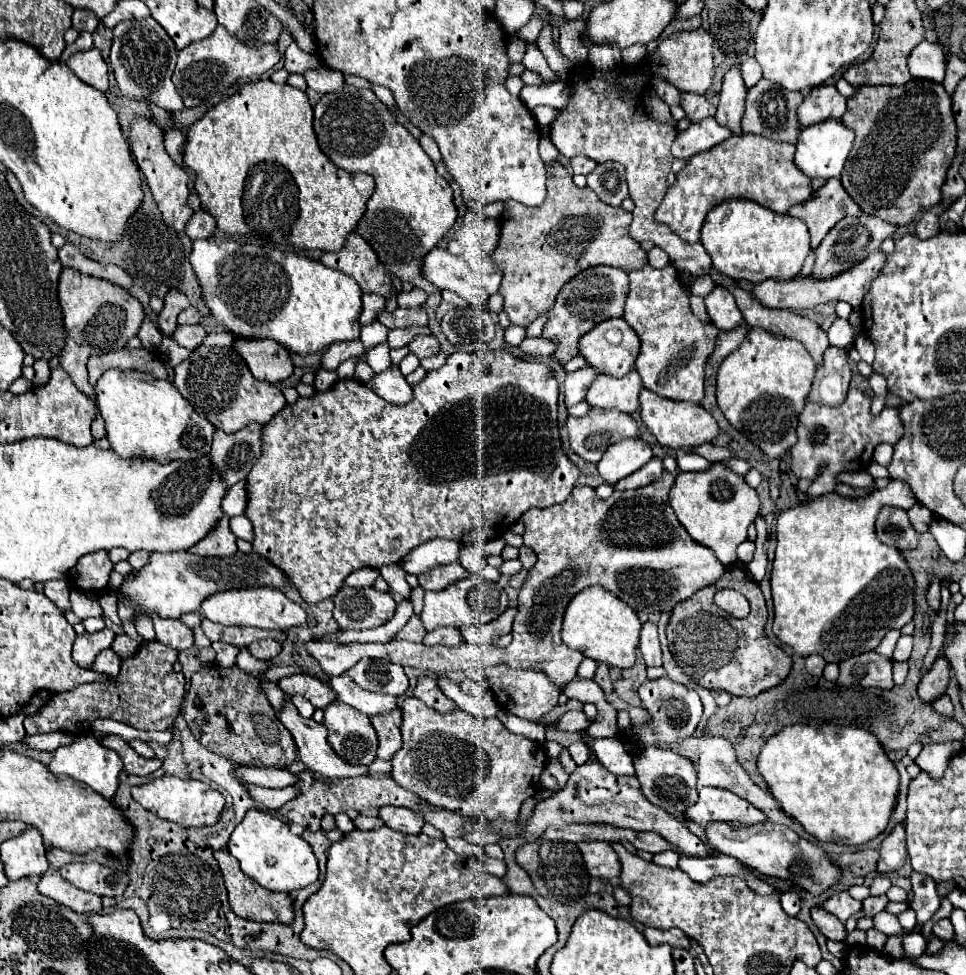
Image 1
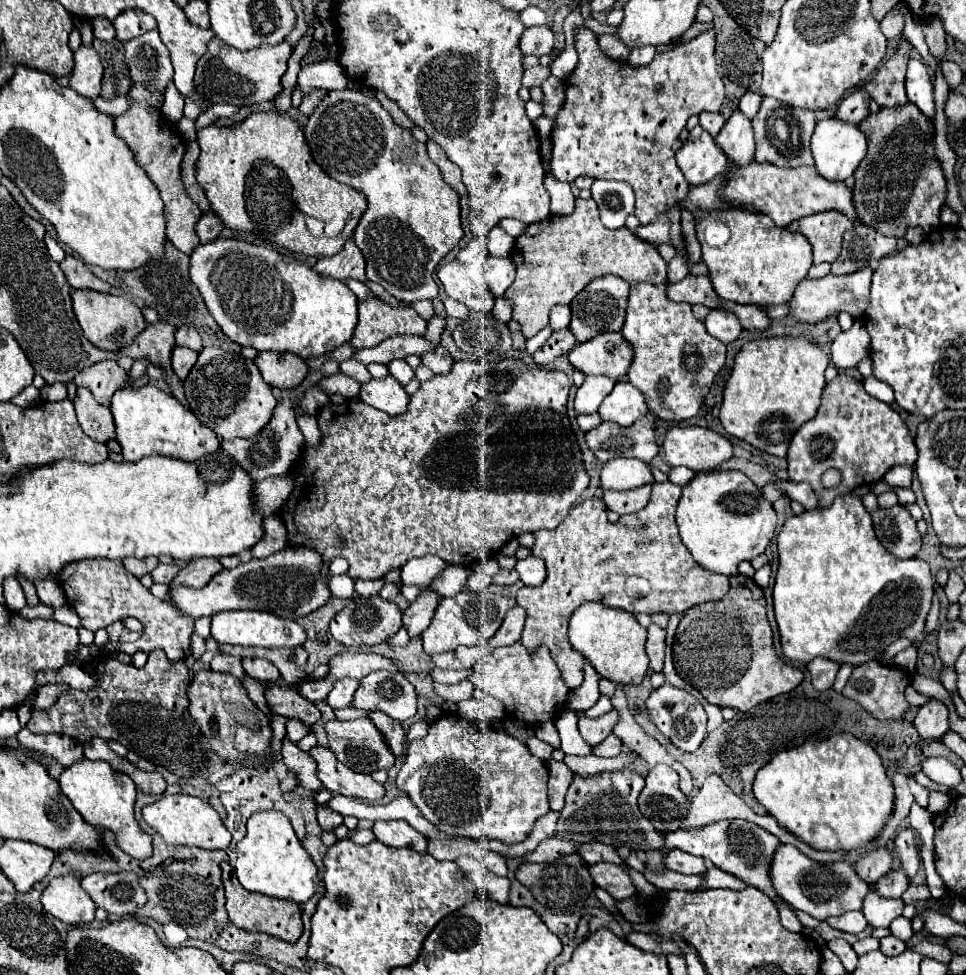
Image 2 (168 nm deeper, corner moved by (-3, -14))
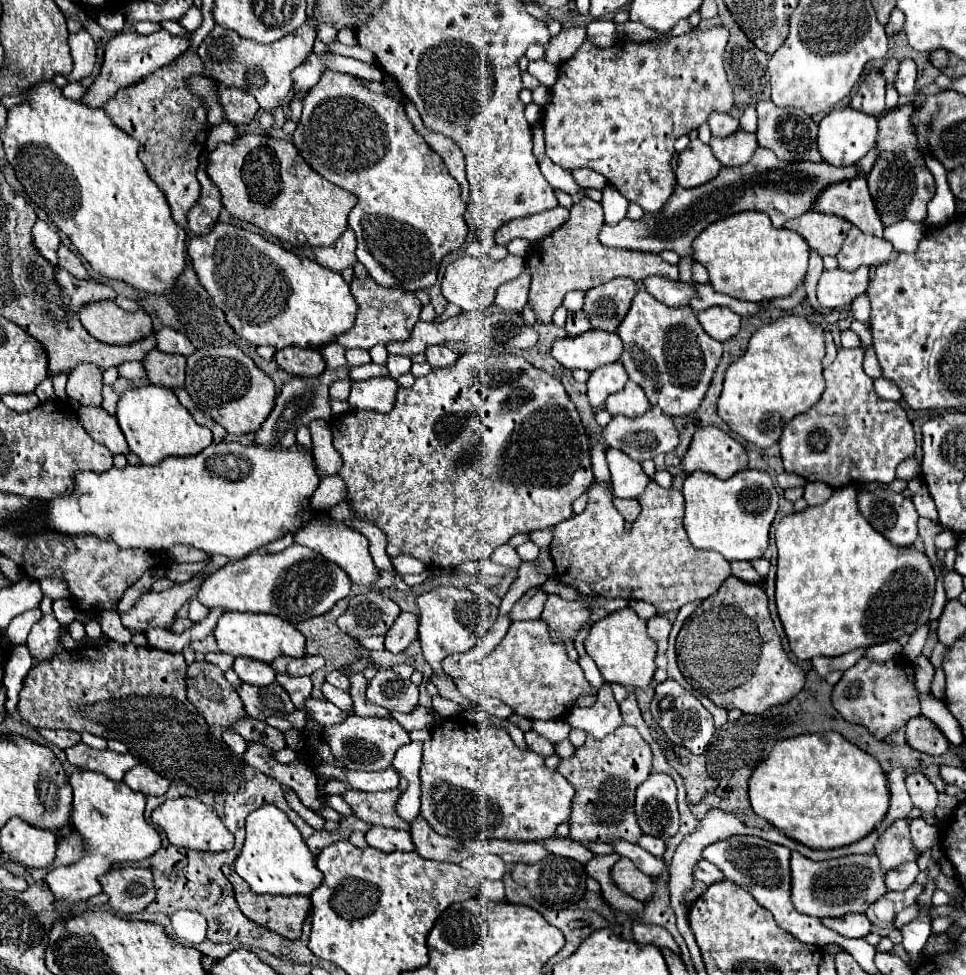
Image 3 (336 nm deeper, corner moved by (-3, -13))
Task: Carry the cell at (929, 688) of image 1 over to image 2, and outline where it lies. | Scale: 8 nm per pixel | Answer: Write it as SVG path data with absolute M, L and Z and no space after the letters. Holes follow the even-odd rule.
M931 700L919 708L913 720L917 732L925 740L941 740L949 730L949 712L947 706L939 700Z

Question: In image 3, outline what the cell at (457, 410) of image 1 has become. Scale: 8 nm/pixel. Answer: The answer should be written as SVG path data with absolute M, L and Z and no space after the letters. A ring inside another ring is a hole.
M465 353L457 359L455 365L445 367L445 369L433 369L429 375L419 377L411 389L399 387L397 403L389 413L383 415L375 411L351 409L339 417L333 417L331 431L333 431L333 445L343 461L343 467L337 475L347 485L345 501L349 503L353 515L359 521L375 523L387 535L389 557L413 555L421 559L423 563L427 563L429 567L435 565L439 569L455 569L457 565L471 559L489 559L491 553L499 545L505 545L513 535L543 531L543 529L553 527L555 523L569 519L573 515L573 501L593 483L587 435L581 425L579 413L573 401L569 399L563 383L555 375L533 367L529 361L517 355L485 357L483 353Z

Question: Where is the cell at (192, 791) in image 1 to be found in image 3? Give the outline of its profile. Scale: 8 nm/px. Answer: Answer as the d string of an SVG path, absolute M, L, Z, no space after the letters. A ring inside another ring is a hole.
M177 797L167 799L163 805L159 805L151 813L151 823L161 827L169 839L171 845L187 847L187 849L199 849L199 851L229 851L233 849L233 835L229 829L225 829L223 821L217 817L217 813L203 805L197 797Z

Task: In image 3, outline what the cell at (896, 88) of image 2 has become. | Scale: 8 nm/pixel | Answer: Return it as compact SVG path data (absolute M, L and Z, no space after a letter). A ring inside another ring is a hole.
M885 63L885 65L883 65L881 73L883 73L883 77L885 77L885 81L887 81L889 87L895 87L897 71L899 71L899 63Z

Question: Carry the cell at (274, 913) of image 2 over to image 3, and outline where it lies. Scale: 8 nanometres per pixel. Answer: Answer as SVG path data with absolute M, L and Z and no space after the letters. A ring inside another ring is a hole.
M223 865L221 871L229 879L229 883L233 885L239 909L247 919L251 919L253 923L257 923L261 927L267 927L267 929L279 933L285 939L299 939L301 937L303 921L307 917L307 911L311 909L309 897L303 897L303 895L289 895L289 897L285 897L285 895L257 895L257 893L251 893L251 889L247 889L247 883L233 871L233 867Z

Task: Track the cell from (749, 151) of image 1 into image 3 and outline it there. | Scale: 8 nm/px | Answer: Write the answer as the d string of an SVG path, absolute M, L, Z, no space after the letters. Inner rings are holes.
M863 177L827 185L823 193L817 195L811 209L843 217L851 221L855 227L863 229L863 233L867 235L883 235L883 223L875 213L871 195L867 193L867 181Z

